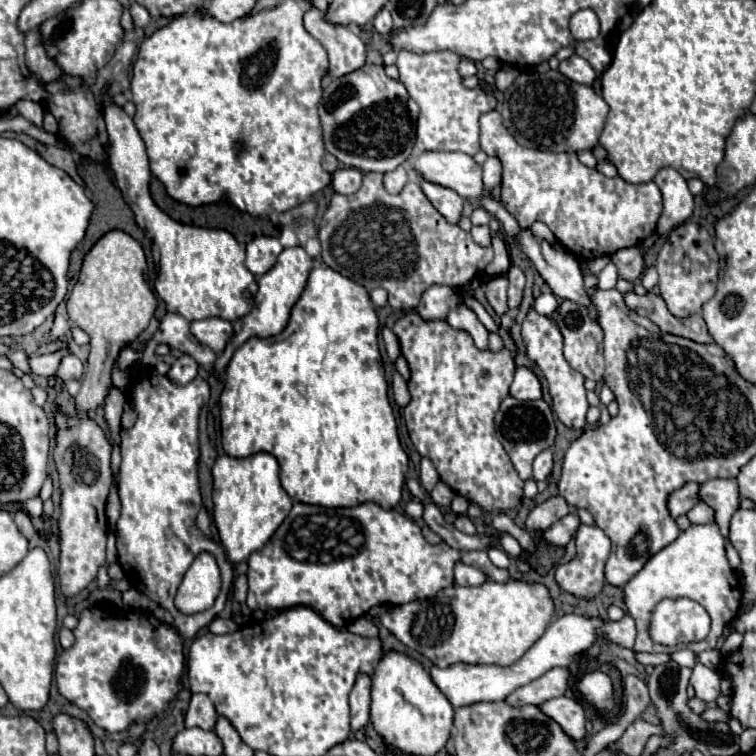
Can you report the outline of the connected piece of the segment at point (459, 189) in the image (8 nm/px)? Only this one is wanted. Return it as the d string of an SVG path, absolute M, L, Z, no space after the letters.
M428 150L418 156L414 154L410 158L410 166L424 180L450 188L462 198L476 200L486 194L482 184L482 168L468 154Z

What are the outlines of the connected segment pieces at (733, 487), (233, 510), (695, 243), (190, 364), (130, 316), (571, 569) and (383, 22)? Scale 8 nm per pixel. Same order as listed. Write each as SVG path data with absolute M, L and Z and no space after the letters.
M708 480L700 484L698 496L714 510L714 520L722 532L728 536L728 522L730 516L738 508L738 484L736 480Z
M258 452L246 458L220 456L212 468L214 474L214 522L226 548L230 562L244 562L252 552L260 550L274 534L276 526L288 516L292 498L280 486L278 460L268 452Z
M686 222L676 230L672 230L658 254L656 270L660 276L658 282L660 296L664 298L668 310L676 318L688 318L700 312L702 304L708 302L716 292L718 270L720 270L720 258L714 250L714 240L708 234L708 230L694 222Z
M184 354L176 360L176 364L172 364L172 370L168 376L176 384L188 384L198 376L198 362L192 356Z
M110 230L108 234L104 234L94 246L92 250L86 254L84 262L82 262L82 270L80 270L80 278L68 298L68 316L70 320L80 326L88 336L90 336L90 356L88 356L88 372L82 380L82 388L76 396L76 412L78 414L88 414L90 410L104 406L106 394L112 388L110 382L110 370L114 360L118 358L118 352L122 346L134 342L138 338L140 332L144 332L148 328L150 318L154 316L156 310L156 296L150 290L150 286L146 284L144 278L144 268L146 268L146 258L144 258L144 250L142 246L126 232L122 230Z
M582 524L580 530L576 532L576 550L578 550L578 556L576 555L572 561L556 567L555 579L568 594L590 600L590 598L598 596L604 588L604 564L610 556L610 538L598 526Z
M382 8L378 14L376 14L376 18L372 20L372 24L374 24L374 28L382 34L382 36L386 36L386 34L390 34L390 30L392 30L392 16L390 16L390 10L388 8Z

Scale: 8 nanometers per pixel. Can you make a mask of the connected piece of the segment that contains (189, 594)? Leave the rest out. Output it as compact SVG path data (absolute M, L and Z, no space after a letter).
M204 552L188 568L188 574L184 576L184 582L180 584L178 594L174 598L174 604L182 614L204 612L214 604L220 586L222 578L216 558Z

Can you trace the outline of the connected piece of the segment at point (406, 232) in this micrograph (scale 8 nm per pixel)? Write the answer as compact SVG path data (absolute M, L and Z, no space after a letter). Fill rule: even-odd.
M366 172L362 188L356 194L344 196L334 194L332 202L320 222L320 242L322 242L322 260L336 272L358 282L366 290L384 288L388 292L388 302L394 310L410 312L418 306L420 296L426 288L434 284L444 284L460 290L492 262L492 248L478 246L470 232L464 232L460 226L452 226L436 214L436 208L428 202L418 182L408 182L404 190L396 196L388 194L382 186L378 172Z

